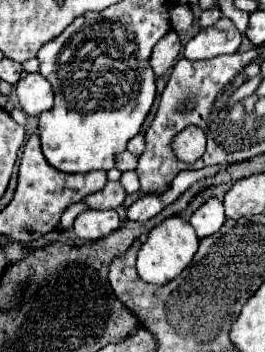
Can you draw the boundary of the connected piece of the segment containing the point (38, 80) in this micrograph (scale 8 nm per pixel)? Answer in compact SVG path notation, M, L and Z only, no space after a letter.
M27 73L17 83L17 97L23 111L31 117L39 117L53 107L51 83L41 73Z

